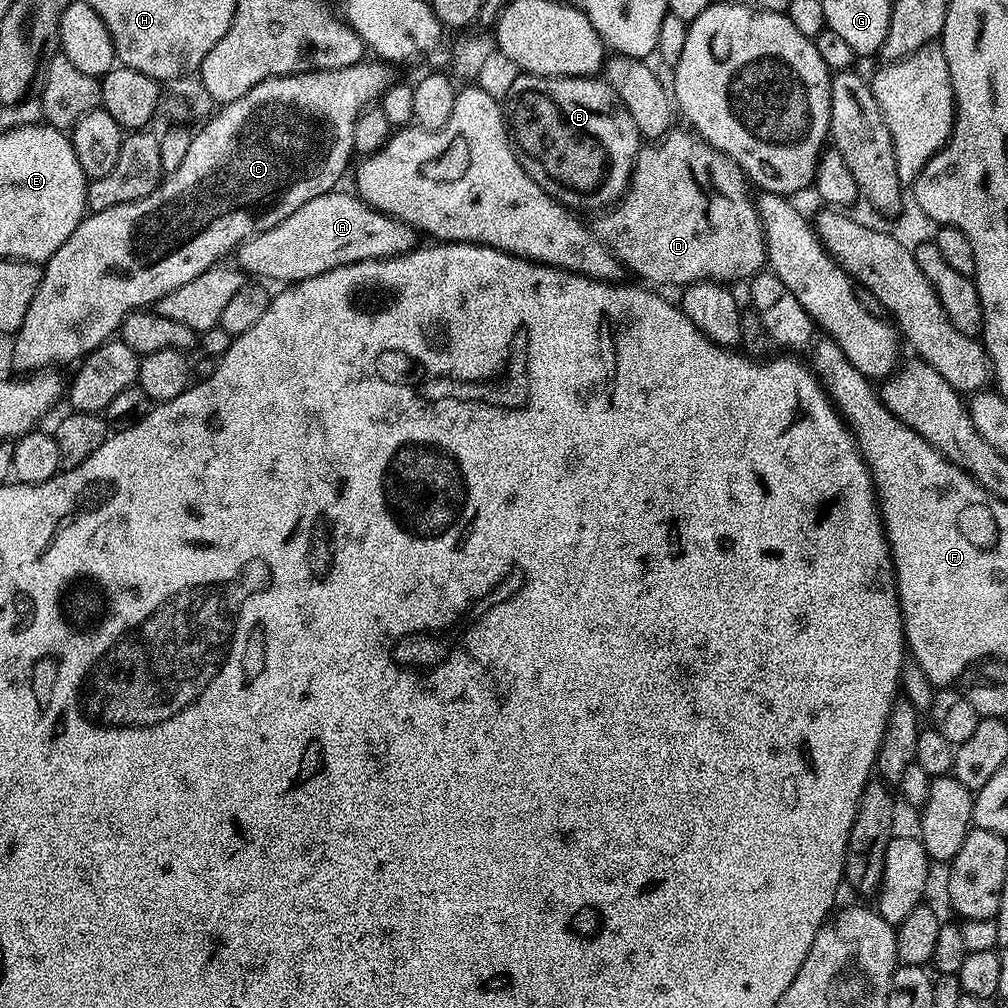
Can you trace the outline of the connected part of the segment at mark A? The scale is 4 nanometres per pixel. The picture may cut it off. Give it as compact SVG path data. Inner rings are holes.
M340 191L310 198L306 206L298 206L298 210L294 210L290 218L278 222L278 226L245 240L234 253L235 263L245 273L253 272L268 280L299 282L347 264L401 256L417 247L416 229L371 208L359 195L347 196Z

